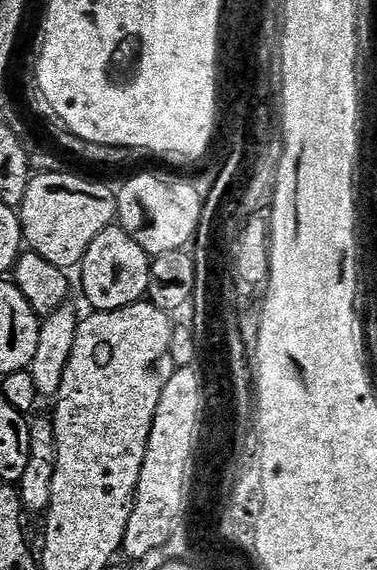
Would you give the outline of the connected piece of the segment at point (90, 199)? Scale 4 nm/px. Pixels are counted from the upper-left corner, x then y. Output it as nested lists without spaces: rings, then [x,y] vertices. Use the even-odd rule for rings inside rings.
[[[69,171],[36,172],[17,212],[23,224],[23,240],[30,252],[41,255],[41,259],[49,259],[53,267],[71,271],[74,265],[75,268],[82,266],[89,243],[116,220],[117,193],[99,181],[86,181]]]

